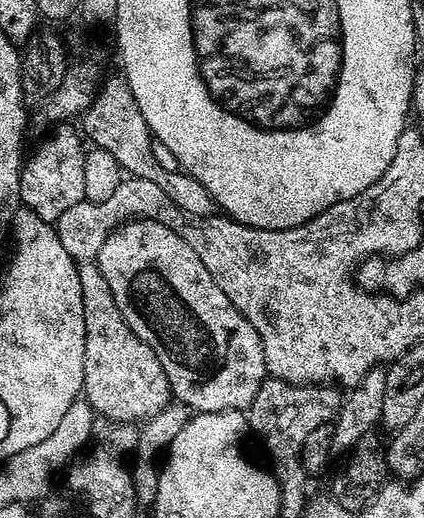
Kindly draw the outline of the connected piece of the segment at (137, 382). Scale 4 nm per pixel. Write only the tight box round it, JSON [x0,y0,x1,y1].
[78,262,170,422]

